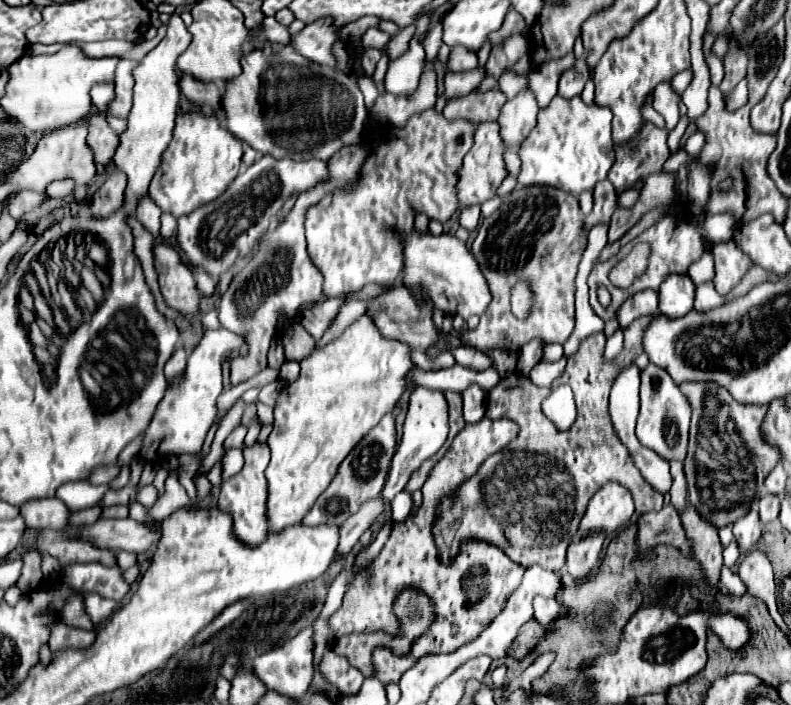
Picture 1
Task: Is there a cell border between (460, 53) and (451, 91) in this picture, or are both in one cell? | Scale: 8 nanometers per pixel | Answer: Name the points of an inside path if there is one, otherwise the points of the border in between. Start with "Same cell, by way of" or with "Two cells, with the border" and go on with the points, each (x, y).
Two cells, with the border (448, 71), (458, 72), (472, 70), (475, 69), (479, 64)

